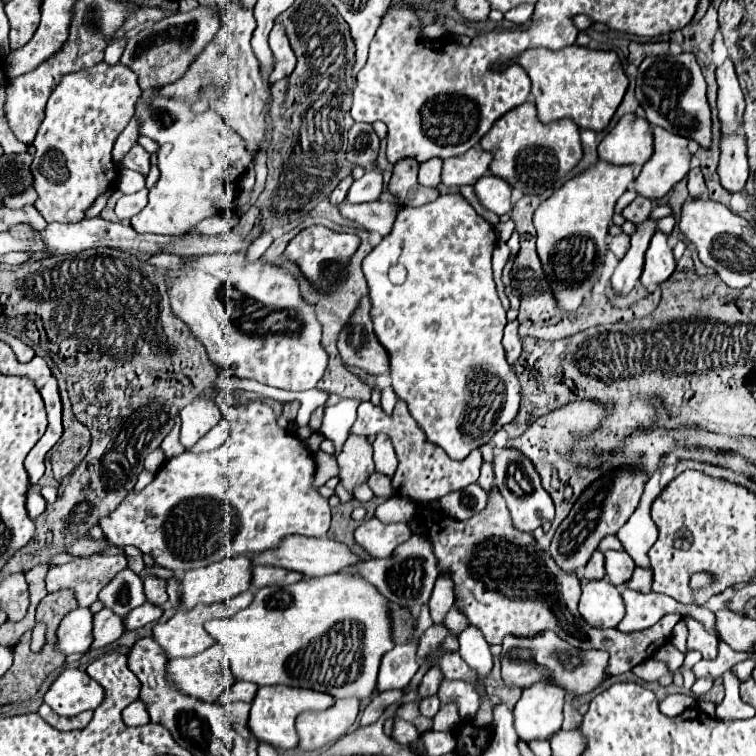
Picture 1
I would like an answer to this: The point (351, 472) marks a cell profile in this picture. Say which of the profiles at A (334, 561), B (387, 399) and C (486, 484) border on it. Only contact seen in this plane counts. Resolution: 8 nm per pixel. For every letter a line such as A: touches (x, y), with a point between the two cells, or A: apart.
A: apart
B: apart
C: apart

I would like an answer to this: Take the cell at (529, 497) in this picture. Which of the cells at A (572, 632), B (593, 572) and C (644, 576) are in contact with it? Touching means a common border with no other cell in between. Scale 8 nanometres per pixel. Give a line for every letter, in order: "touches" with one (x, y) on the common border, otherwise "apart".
A: touches (509, 512)
B: apart
C: apart

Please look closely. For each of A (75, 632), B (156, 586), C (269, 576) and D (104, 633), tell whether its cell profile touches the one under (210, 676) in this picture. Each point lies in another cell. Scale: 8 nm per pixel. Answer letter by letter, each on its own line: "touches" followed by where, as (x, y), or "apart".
A: apart
B: apart
C: apart
D: apart

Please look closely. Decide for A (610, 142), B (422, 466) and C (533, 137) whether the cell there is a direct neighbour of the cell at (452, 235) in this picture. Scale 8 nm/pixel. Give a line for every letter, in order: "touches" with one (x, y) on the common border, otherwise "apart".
A: apart
B: touches (431, 440)
C: apart

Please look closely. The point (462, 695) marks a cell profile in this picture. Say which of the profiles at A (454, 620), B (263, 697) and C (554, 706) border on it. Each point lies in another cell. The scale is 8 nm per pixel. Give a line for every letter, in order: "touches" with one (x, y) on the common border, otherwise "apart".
A: apart
B: apart
C: apart

